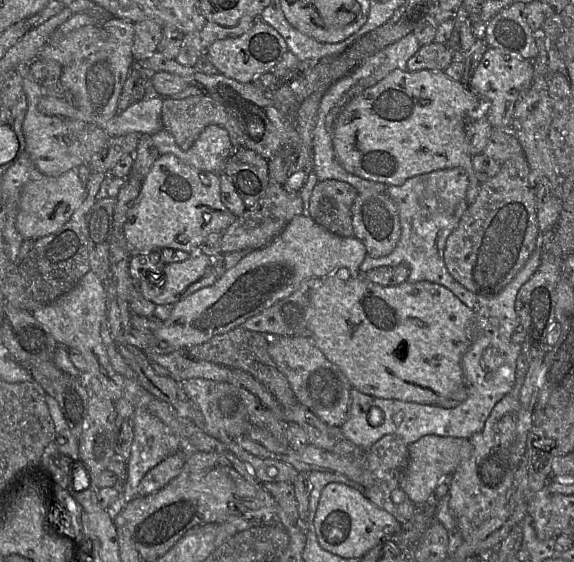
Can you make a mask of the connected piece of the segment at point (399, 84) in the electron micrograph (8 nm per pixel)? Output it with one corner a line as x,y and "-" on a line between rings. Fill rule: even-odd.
394,70
355,96
339,113
332,136
335,156
347,172
388,186
401,186
410,178
437,170
464,168
464,165
472,164
465,126
468,119
480,119
487,111
473,91
448,77
444,71

